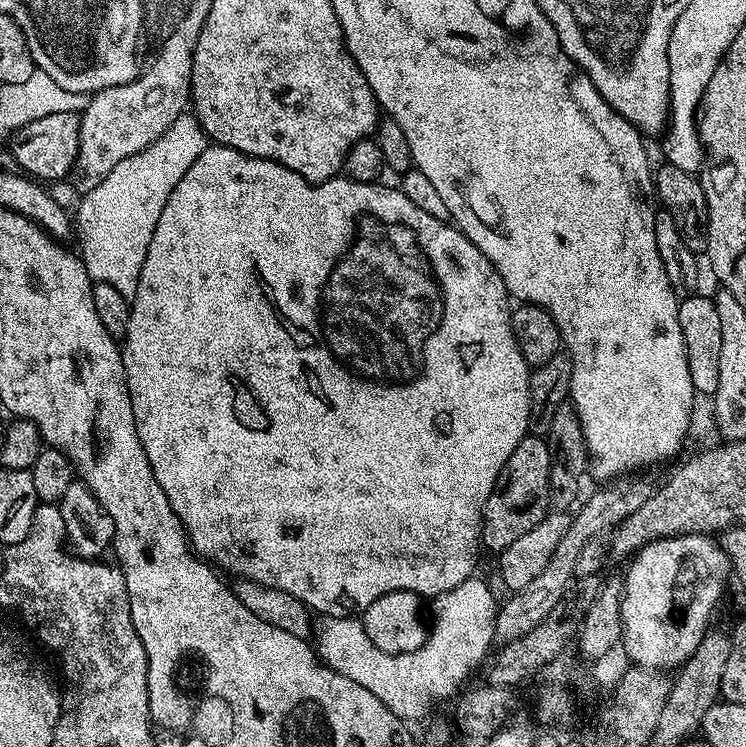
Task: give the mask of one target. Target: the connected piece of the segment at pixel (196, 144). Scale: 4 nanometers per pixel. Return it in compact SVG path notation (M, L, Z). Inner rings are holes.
M182 115L153 144L146 146L146 150L122 158L122 162L118 162L118 166L98 182L98 186L79 197L81 200L76 212L74 208L74 228L78 236L80 232L78 252L92 281L114 286L118 294L129 298L136 295L142 262L146 262L150 238L154 238L154 226L158 226L158 218L162 218L162 206L166 206L166 198L170 198L174 186L182 182L182 174L198 162L198 154L202 154L209 144L195 115Z

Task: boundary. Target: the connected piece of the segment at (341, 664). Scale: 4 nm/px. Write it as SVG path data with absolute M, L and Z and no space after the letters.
M479 578L462 582L462 586L454 586L454 590L446 590L446 594L438 594L431 604L430 631L426 642L418 650L401 656L391 656L378 650L378 646L374 646L370 638L366 638L363 623L356 616L325 616L314 628L316 655L323 664L327 664L338 674L350 678L350 682L358 682L358 686L366 686L366 690L370 690L370 694L374 694L374 698L378 698L378 702L382 702L382 706L389 708L399 720L405 722L420 720L431 710L435 700L444 700L447 696L455 697L465 687L468 660L480 660L488 651L487 656L493 651L498 609L498 599L496 600L495 594L492 593L491 586Z

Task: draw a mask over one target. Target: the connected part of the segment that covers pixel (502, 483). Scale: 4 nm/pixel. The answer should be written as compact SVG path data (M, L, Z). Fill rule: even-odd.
M527 435L514 446L514 454L506 458L500 476L496 480L490 498L486 498L484 507L484 525L480 528L480 538L485 549L499 554L511 546L522 534L534 530L538 522L550 511L550 470L552 469L552 451L545 437Z

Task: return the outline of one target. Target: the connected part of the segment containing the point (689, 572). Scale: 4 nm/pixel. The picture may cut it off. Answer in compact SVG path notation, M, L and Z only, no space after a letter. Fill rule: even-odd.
M682 534L655 540L645 544L631 557L627 565L628 573L623 573L624 597L622 598L622 649L629 656L633 665L657 670L679 669L687 662L690 654L698 650L704 633L709 631L708 619L716 608L716 602L724 590L724 583L730 580L728 555L711 535Z

